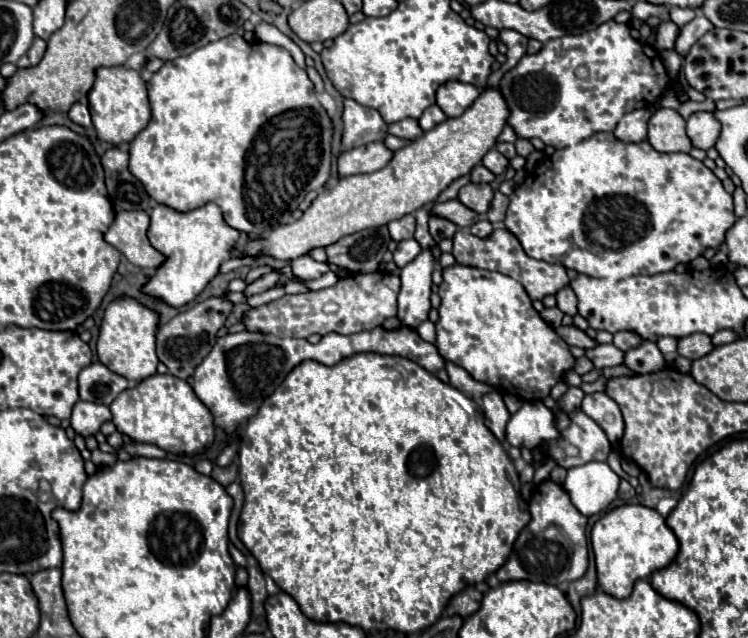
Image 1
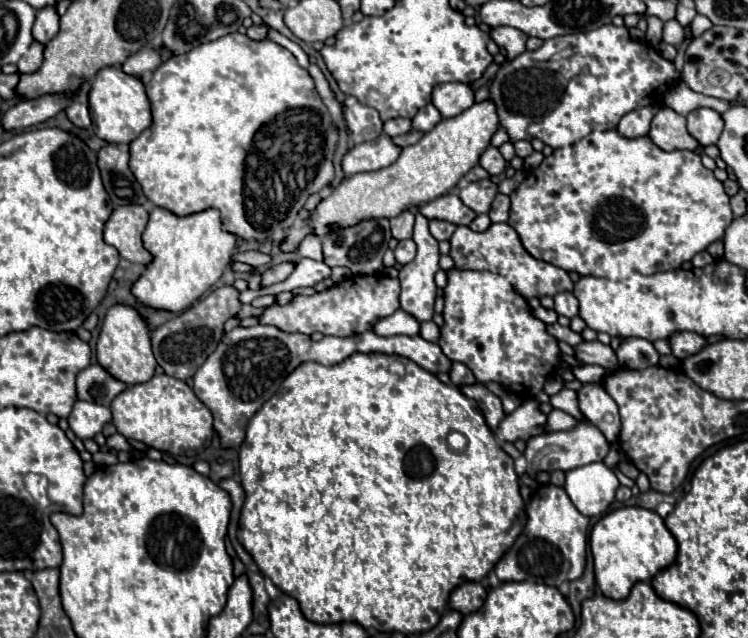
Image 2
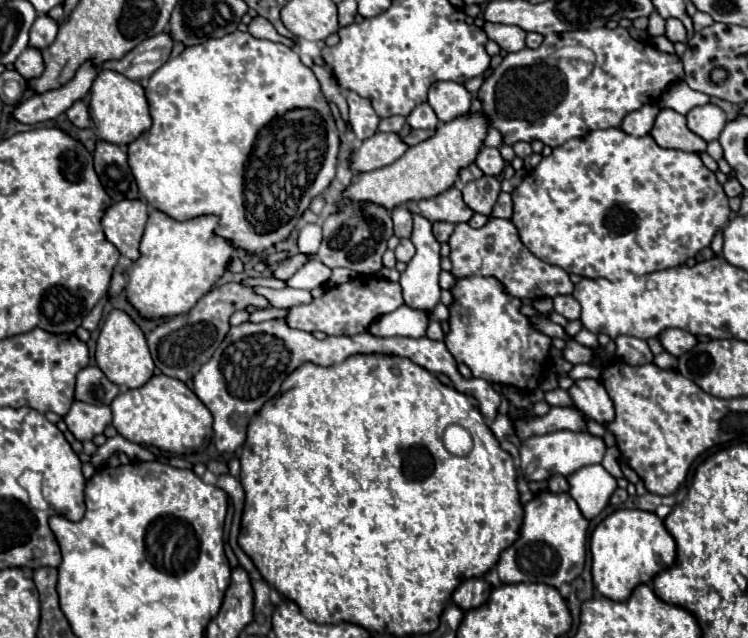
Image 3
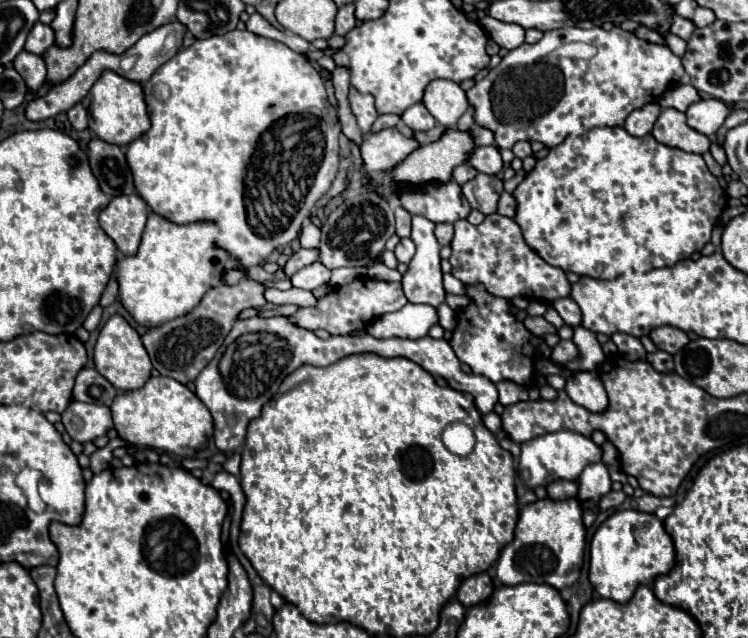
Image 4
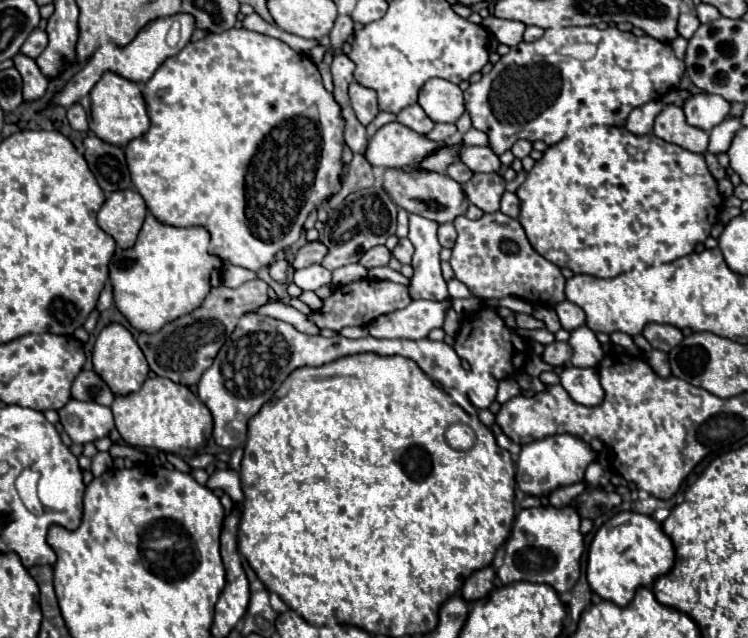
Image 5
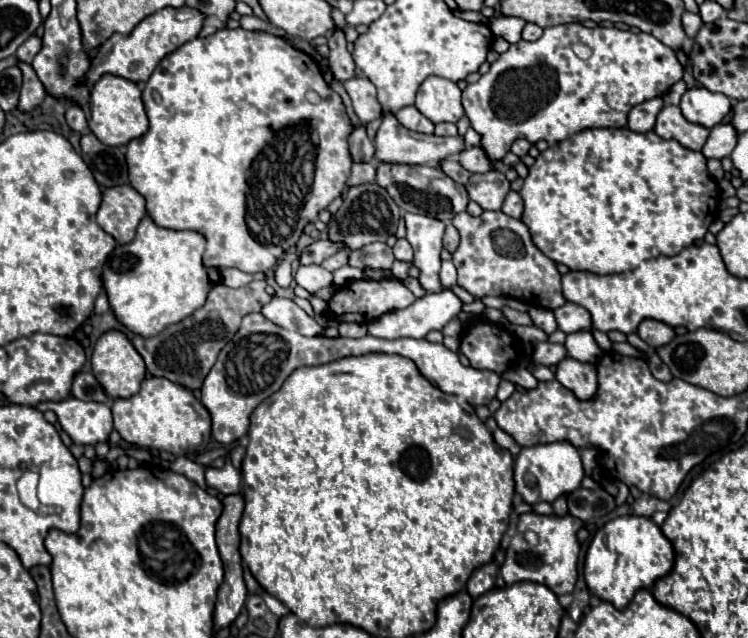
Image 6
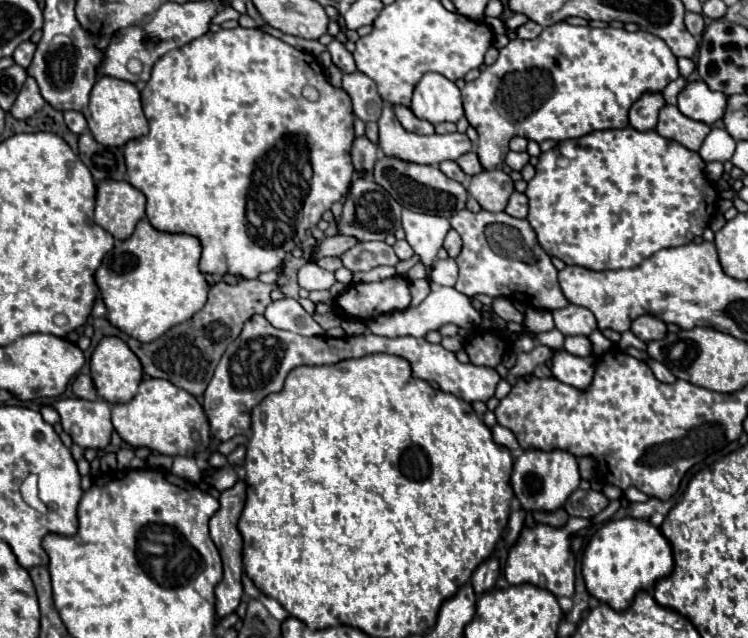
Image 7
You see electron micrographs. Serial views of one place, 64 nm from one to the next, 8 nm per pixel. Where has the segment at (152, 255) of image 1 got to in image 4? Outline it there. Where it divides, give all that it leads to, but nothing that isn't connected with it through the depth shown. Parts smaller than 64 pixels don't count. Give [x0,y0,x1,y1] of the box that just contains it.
[100,194,148,256]

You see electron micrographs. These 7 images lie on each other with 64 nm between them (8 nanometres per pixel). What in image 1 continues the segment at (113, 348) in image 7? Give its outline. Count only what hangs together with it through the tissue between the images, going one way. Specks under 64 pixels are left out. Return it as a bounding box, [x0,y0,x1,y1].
[98,296,160,382]

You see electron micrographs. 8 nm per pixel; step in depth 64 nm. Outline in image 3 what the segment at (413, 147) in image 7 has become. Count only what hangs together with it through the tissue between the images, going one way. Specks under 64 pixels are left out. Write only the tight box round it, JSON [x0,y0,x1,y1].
[350,132,408,172]

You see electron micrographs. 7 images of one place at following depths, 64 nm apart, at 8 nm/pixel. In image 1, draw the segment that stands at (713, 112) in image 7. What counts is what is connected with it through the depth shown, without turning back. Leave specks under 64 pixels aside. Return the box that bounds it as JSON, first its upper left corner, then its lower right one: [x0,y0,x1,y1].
[686,112,720,150]

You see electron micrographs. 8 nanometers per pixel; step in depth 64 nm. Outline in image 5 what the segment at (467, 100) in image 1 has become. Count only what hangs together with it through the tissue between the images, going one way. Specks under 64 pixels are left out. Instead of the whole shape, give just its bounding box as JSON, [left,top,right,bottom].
[418,78,466,124]

